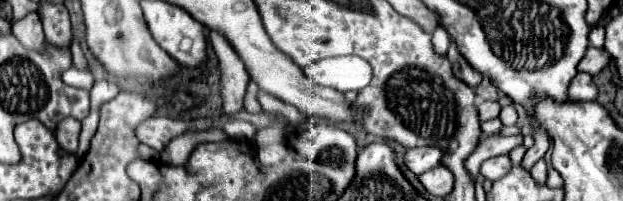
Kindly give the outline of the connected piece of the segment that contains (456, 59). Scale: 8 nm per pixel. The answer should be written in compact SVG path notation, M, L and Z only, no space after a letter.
M451 42L451 46L449 46L449 52L447 52L447 58L451 58L451 66L453 66L453 72L455 72L455 76L459 78L459 80L463 80L465 84L469 84L471 88L475 88L479 82L481 82L481 74L477 72L477 70L473 70L469 64L467 64L467 60L457 52L457 48L455 48L455 42Z

